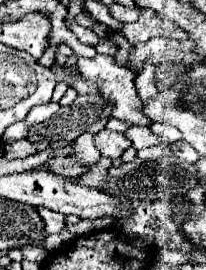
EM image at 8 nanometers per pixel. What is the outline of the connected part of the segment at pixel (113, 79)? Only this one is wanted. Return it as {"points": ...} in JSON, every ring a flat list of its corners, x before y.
{"points":[[96,55,92,59,78,57,76,71,90,83,100,85,100,93,116,103,114,117,130,125,148,125,150,119,142,113,142,101,134,87,134,75,122,65,114,63,110,55]]}

